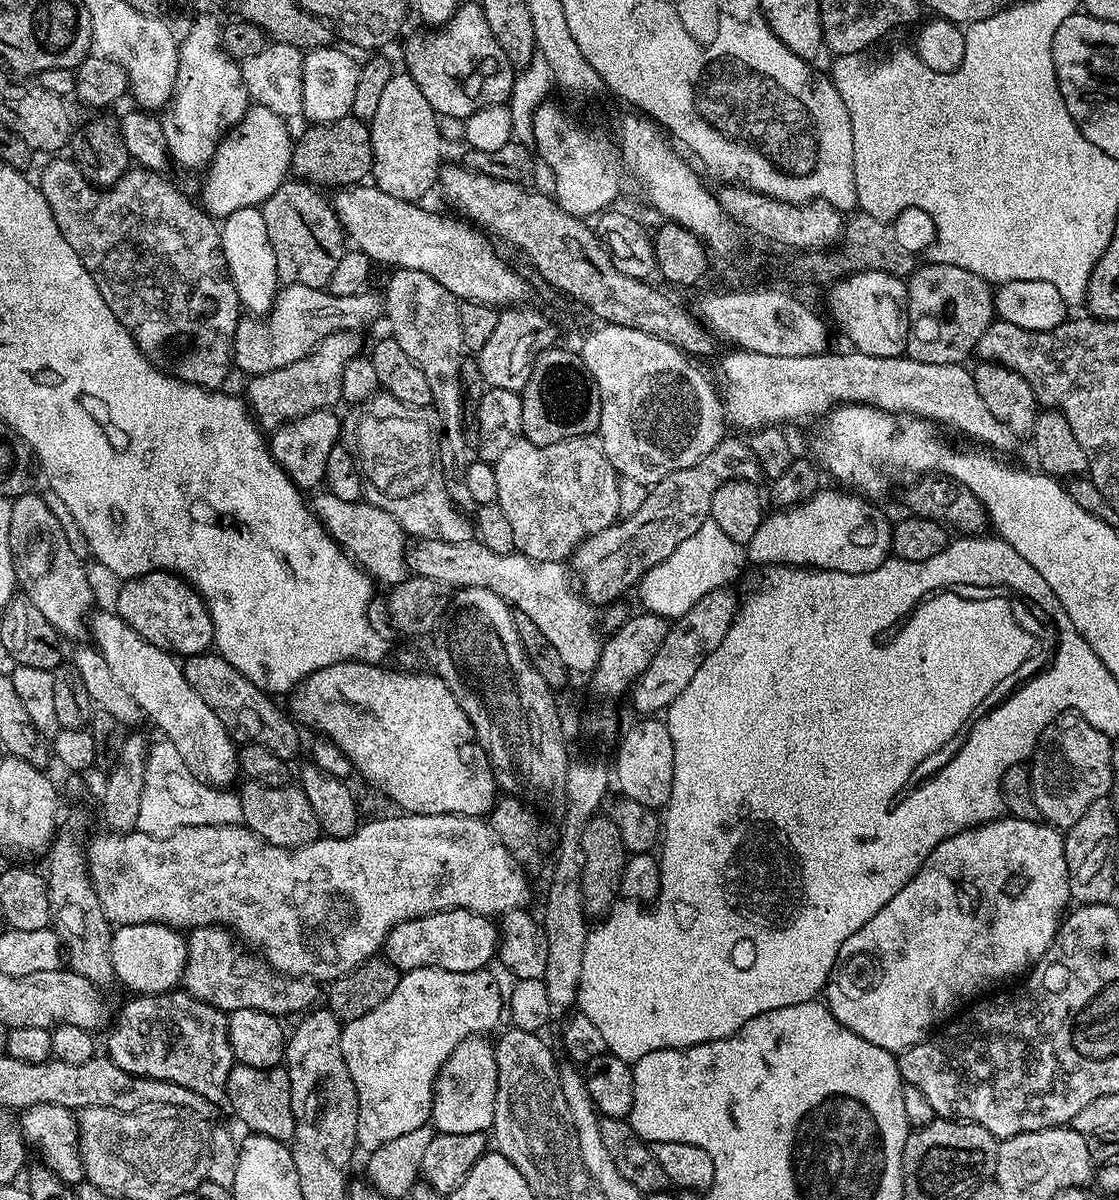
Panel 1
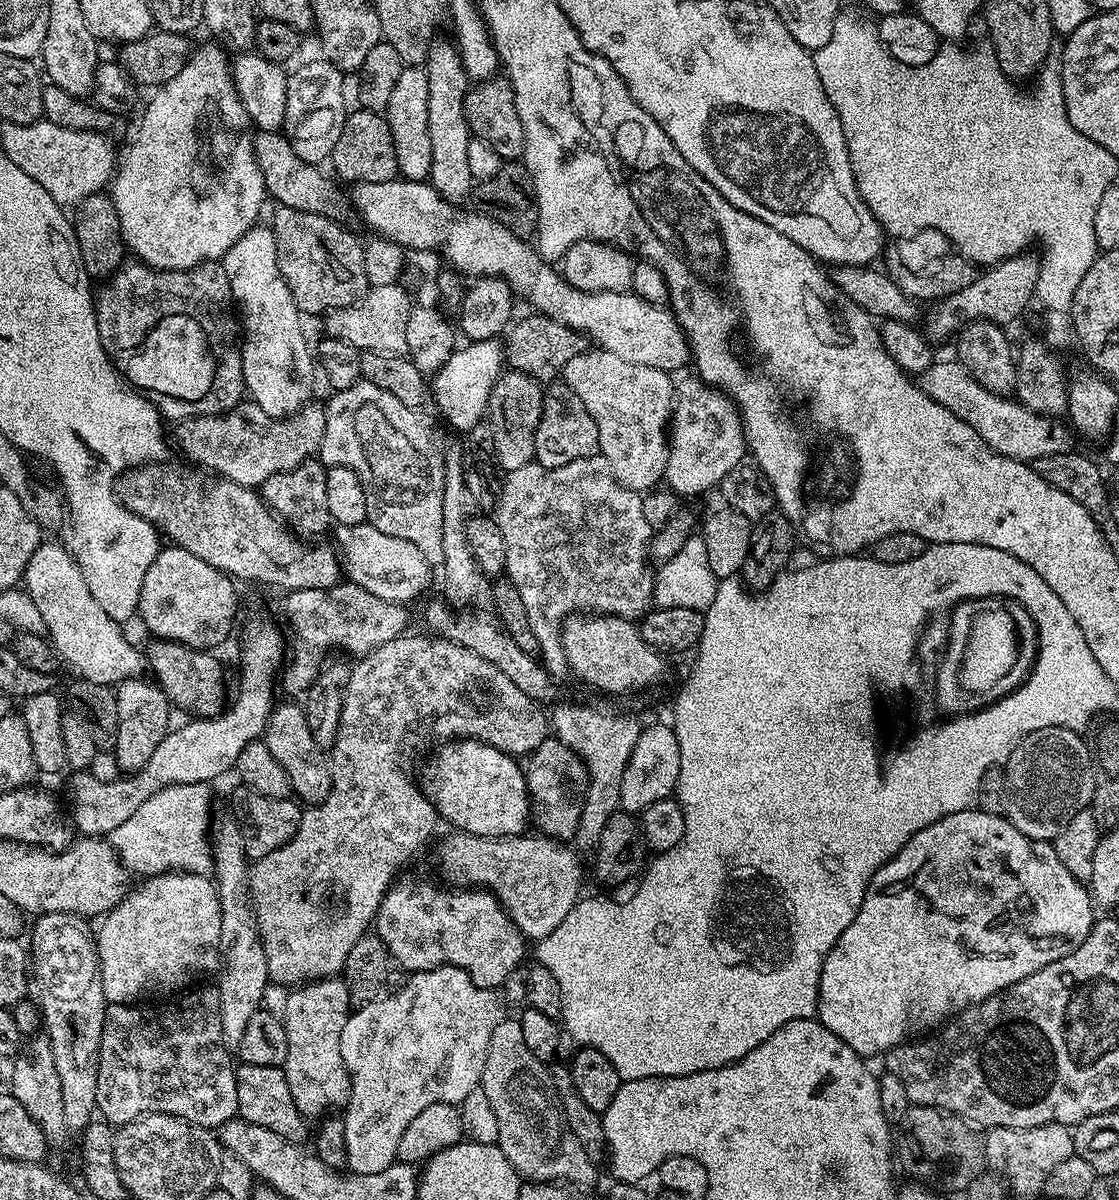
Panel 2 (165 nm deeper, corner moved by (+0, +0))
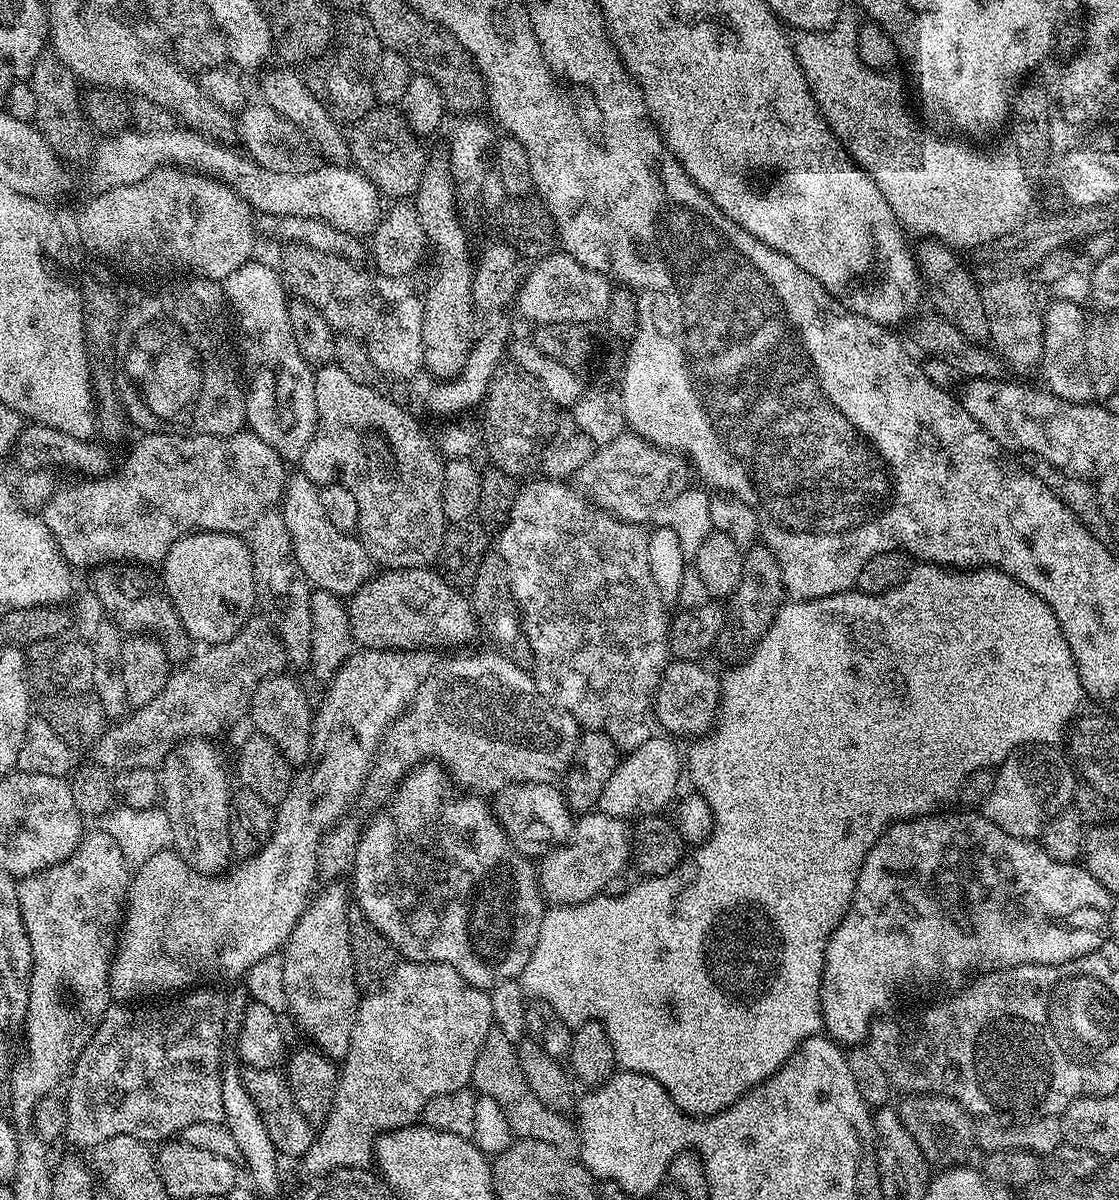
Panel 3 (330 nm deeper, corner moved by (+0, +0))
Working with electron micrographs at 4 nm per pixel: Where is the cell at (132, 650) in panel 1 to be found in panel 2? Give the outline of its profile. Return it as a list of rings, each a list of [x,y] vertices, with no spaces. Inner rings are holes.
[[[41,543],[26,566],[22,584],[34,606],[38,606],[38,614],[42,614],[52,647],[62,657],[63,663],[76,671],[79,679],[115,686],[139,677],[143,673],[140,671],[145,671],[145,653],[141,649],[139,652],[124,637],[120,629],[123,627],[112,620],[98,602],[94,602],[94,594],[90,594],[82,570],[65,545],[63,548],[60,544]]]

